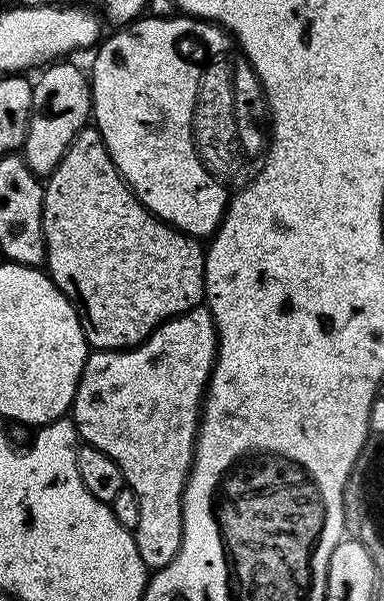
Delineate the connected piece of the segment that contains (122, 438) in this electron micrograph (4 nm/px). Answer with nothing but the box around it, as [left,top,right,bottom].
[72,304,218,571]

